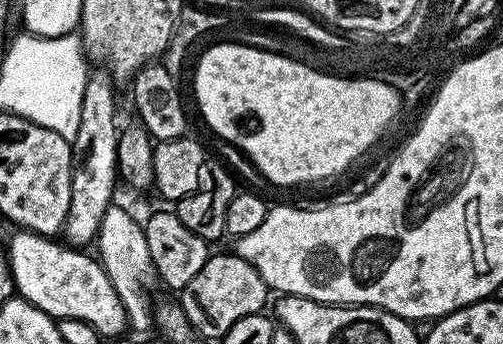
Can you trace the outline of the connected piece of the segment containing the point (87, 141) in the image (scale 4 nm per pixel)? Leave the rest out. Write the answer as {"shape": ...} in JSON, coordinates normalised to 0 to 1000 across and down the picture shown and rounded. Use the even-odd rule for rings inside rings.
{"shape":[[[179,209],[169,230],[165,323],[157,334],[157,381],[141,413],[145,427],[145,517],[141,520],[141,590],[133,613],[125,689],[139,715],[177,718],[193,698],[193,674],[205,648],[205,625],[227,593],[225,558],[237,541],[233,485],[233,270],[229,238],[215,209]]]}

